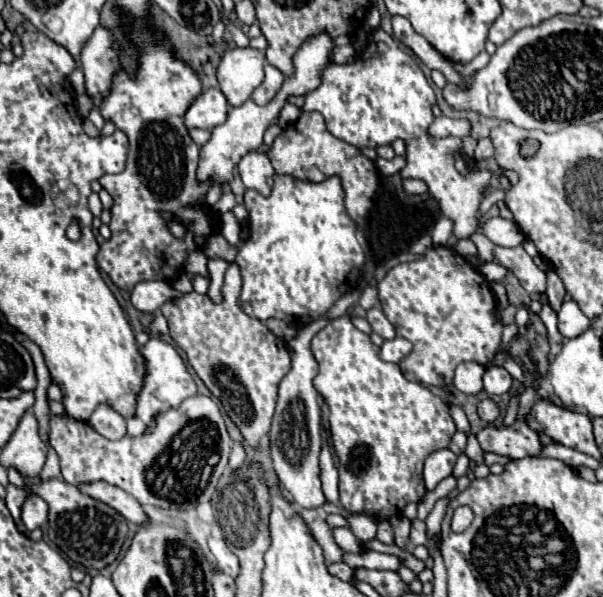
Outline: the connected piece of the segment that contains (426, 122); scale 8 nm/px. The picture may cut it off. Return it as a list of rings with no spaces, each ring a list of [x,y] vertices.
[[[382,28],[370,34],[368,48],[352,64],[330,64],[322,74],[322,84],[310,92],[302,110],[320,112],[326,120],[328,132],[352,146],[375,148],[390,145],[396,138],[406,144],[406,166],[400,170],[402,178],[424,180],[430,194],[440,204],[442,212],[454,220],[454,236],[458,240],[470,238],[478,230],[476,210],[482,202],[482,190],[490,182],[490,172],[468,172],[460,176],[454,168],[456,138],[434,138],[428,134],[434,122],[432,106],[436,104],[434,90],[424,78],[414,58],[400,48]]]

